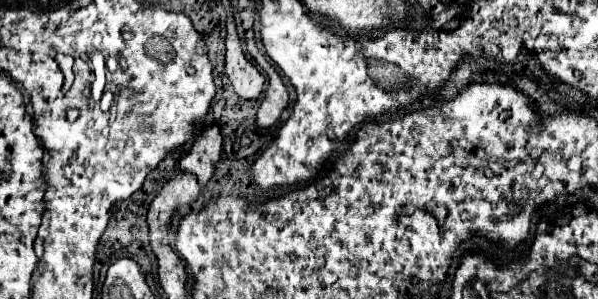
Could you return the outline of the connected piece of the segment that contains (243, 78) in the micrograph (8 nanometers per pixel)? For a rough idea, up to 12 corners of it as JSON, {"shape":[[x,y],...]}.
{"shape":[[227,19],[225,75],[239,97],[259,99],[265,77]]}

